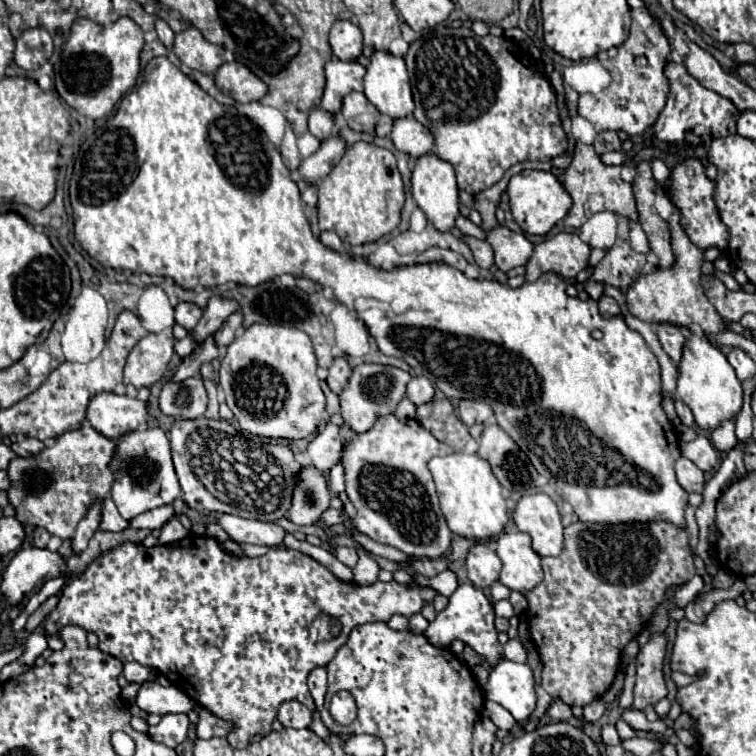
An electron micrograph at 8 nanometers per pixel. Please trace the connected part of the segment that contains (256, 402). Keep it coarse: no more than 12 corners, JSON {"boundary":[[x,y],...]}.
{"boundary":[[253,324],[219,386],[243,432],[295,440],[325,412],[303,330]]}

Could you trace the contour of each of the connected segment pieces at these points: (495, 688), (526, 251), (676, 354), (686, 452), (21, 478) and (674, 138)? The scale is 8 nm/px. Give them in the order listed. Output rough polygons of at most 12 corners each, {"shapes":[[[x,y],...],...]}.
{"shapes":[[[501,658],[481,688],[525,722],[537,706],[529,664]],[[505,224],[487,230],[495,266],[525,266],[533,244]],[[663,322],[657,328],[665,354],[673,362],[681,360],[685,342],[679,328]],[[701,434],[681,442],[681,454],[703,472],[719,464],[717,450]],[[83,422],[15,458],[17,520],[71,538],[111,492],[115,442]],[[669,60],[669,94],[647,132],[697,146],[737,132],[741,112]]]}

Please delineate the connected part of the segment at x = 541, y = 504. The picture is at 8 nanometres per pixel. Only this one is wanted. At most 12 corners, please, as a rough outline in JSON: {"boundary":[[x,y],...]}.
{"boundary":[[527,494],[511,514],[539,556],[559,556],[563,524],[547,494]]}

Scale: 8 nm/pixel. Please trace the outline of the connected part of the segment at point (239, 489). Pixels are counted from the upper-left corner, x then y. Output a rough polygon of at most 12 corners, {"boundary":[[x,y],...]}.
{"boundary":[[175,420],[169,442],[191,508],[287,516],[289,446],[227,420]]}

